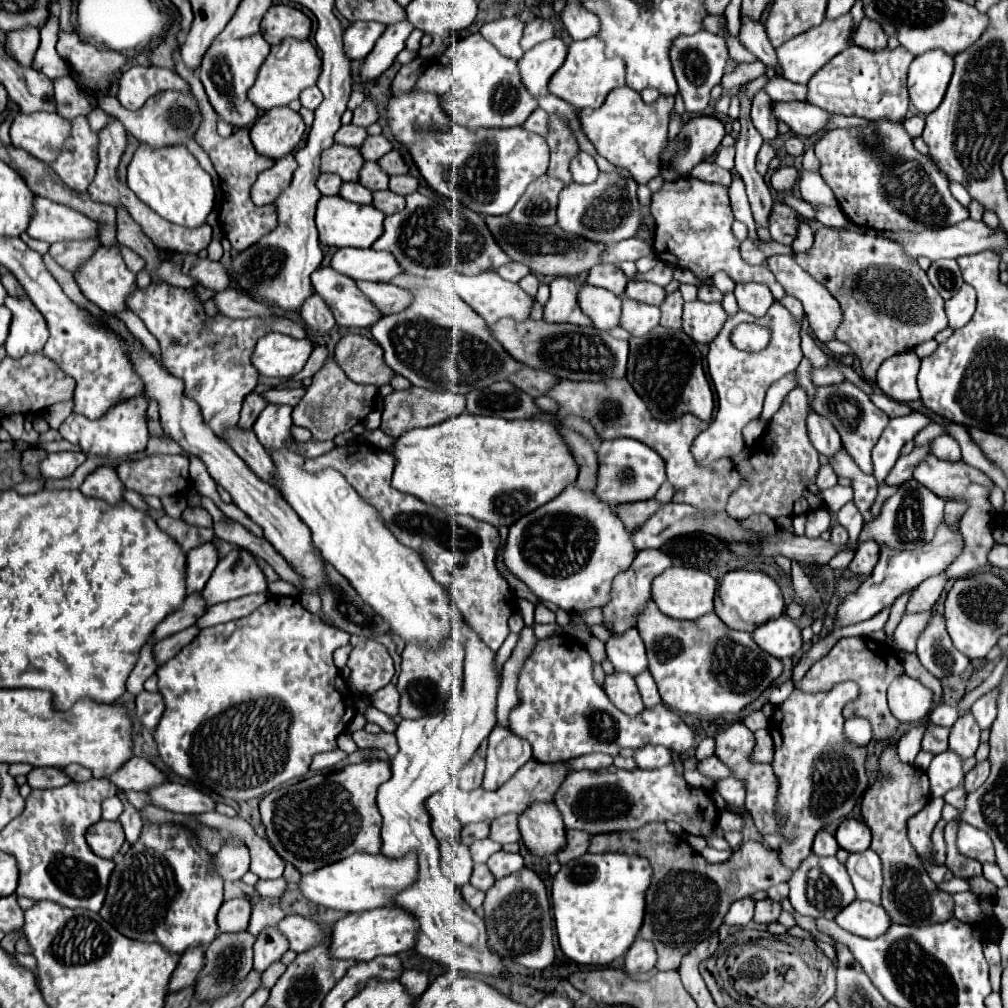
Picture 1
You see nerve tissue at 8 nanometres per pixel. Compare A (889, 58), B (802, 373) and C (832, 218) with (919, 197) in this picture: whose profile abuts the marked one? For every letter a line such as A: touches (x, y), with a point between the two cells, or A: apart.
A: touches (887, 120)
B: apart
C: touches (845, 214)

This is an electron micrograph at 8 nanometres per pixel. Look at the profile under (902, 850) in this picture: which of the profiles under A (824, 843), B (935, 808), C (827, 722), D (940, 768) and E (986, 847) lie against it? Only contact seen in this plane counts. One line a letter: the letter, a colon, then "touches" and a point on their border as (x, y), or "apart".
A: apart
B: touches (906, 829)
C: touches (864, 792)
D: touches (928, 783)
E: apart

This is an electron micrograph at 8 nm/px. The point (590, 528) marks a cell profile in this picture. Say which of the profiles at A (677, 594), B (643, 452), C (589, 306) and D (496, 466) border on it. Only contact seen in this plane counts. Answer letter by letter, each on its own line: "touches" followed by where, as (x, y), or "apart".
A: apart
B: touches (602, 500)
C: apart
D: touches (542, 504)

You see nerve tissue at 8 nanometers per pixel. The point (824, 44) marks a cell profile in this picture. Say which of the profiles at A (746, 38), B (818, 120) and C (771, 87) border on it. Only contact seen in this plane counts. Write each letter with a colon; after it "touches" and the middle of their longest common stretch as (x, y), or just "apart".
A: touches (778, 62)
B: apart
C: touches (793, 81)

